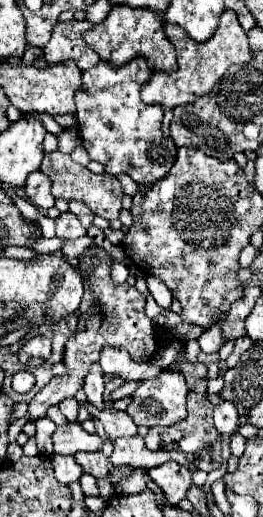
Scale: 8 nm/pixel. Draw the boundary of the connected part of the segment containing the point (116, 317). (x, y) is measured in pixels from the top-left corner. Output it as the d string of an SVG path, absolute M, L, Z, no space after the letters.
M95 243L89 245L89 249L83 253L79 269L87 271L89 277L89 291L93 293L91 305L87 309L87 321L85 321L85 331L75 331L71 339L65 343L65 353L63 353L63 365L67 367L67 373L61 377L53 377L29 403L29 417L39 419L45 417L47 407L57 405L65 397L73 397L85 383L85 377L89 373L89 365L99 361L99 351L103 347L119 347L129 351L131 359L135 363L147 363L155 357L159 351L159 339L163 341L163 335L155 327L153 319L145 315L145 295L141 295L135 287L129 283L115 285L109 277L113 259Z

